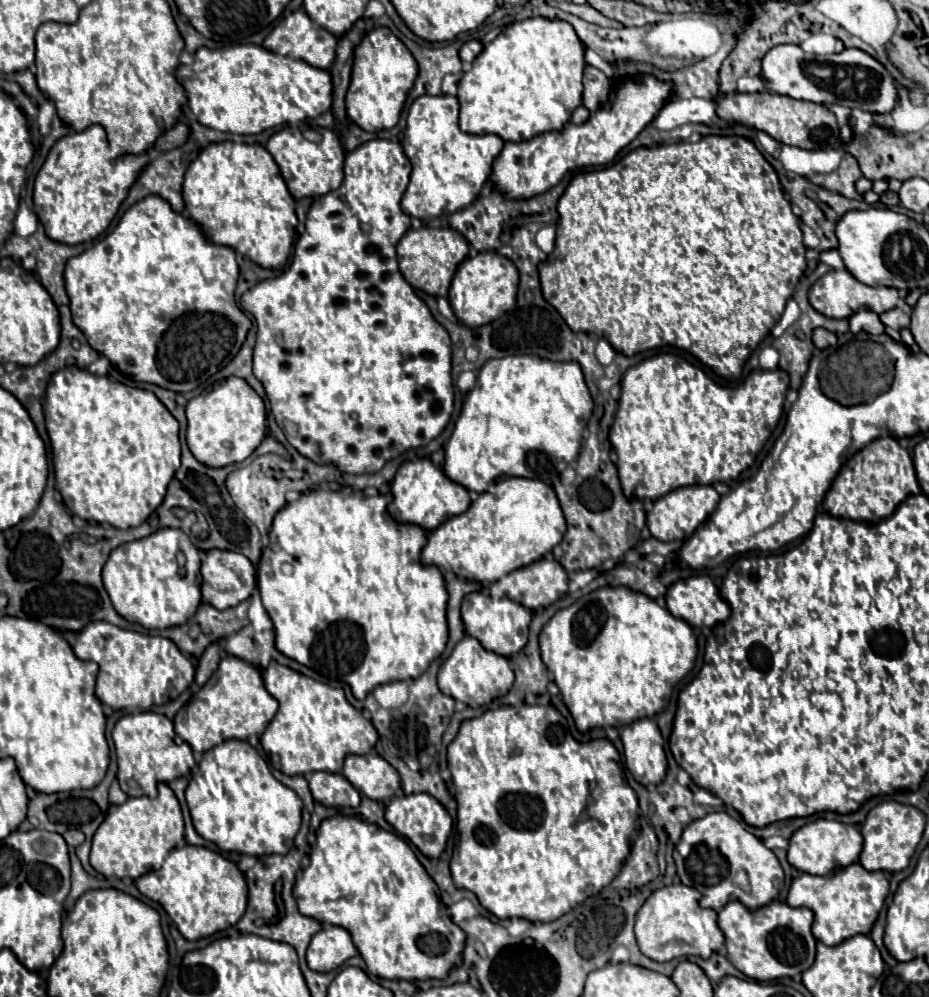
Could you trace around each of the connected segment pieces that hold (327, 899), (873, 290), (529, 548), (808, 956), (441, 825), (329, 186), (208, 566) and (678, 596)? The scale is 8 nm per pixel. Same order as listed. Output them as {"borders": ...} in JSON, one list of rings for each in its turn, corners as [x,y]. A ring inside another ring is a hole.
{"borders":[[[[334,815],[320,823],[310,865],[296,879],[294,899],[302,915],[332,923],[350,931],[368,971],[382,979],[444,979],[462,955],[466,933],[452,923],[438,887],[416,859],[414,851],[398,835],[350,815]]],[[[832,269],[810,287],[808,299],[810,299],[810,305],[818,313],[822,313],[826,317],[834,317],[834,319],[848,319],[852,313],[856,313],[860,309],[870,309],[874,313],[890,311],[896,307],[900,297],[898,297],[898,291],[892,287],[870,287],[870,285],[856,281],[846,269]]],[[[508,477],[498,483],[496,493],[480,493],[468,511],[430,531],[422,563],[450,569],[470,581],[494,583],[502,575],[542,559],[562,541],[564,533],[566,519],[554,489],[544,481]]],[[[734,899],[718,911],[718,925],[726,937],[730,963],[756,981],[794,977],[814,963],[816,939],[810,931],[812,919],[814,913],[808,907],[790,907],[784,901],[770,901],[752,911]]],[[[412,793],[404,797],[396,797],[386,807],[386,821],[406,839],[410,839],[420,853],[426,857],[438,857],[448,841],[448,835],[452,831],[452,817],[446,813],[446,809],[428,793]]],[[[284,127],[276,131],[266,145],[270,155],[278,163],[280,175],[284,177],[292,197],[296,199],[330,193],[338,189],[344,179],[344,173],[342,173],[344,147],[340,143],[340,137],[332,129],[322,129],[322,127],[318,127],[318,133],[322,135],[322,139],[318,143],[312,143],[302,137],[302,131],[298,127]]],[[[210,549],[202,559],[202,599],[208,601],[216,609],[230,609],[232,605],[240,605],[246,601],[256,587],[256,569],[248,557],[242,553],[226,551],[226,549]]],[[[690,575],[688,579],[676,581],[676,585],[672,585],[672,589],[666,593],[666,605],[674,617],[688,621],[692,627],[712,627],[730,617],[728,603],[720,597],[714,581],[708,575]]]]}

